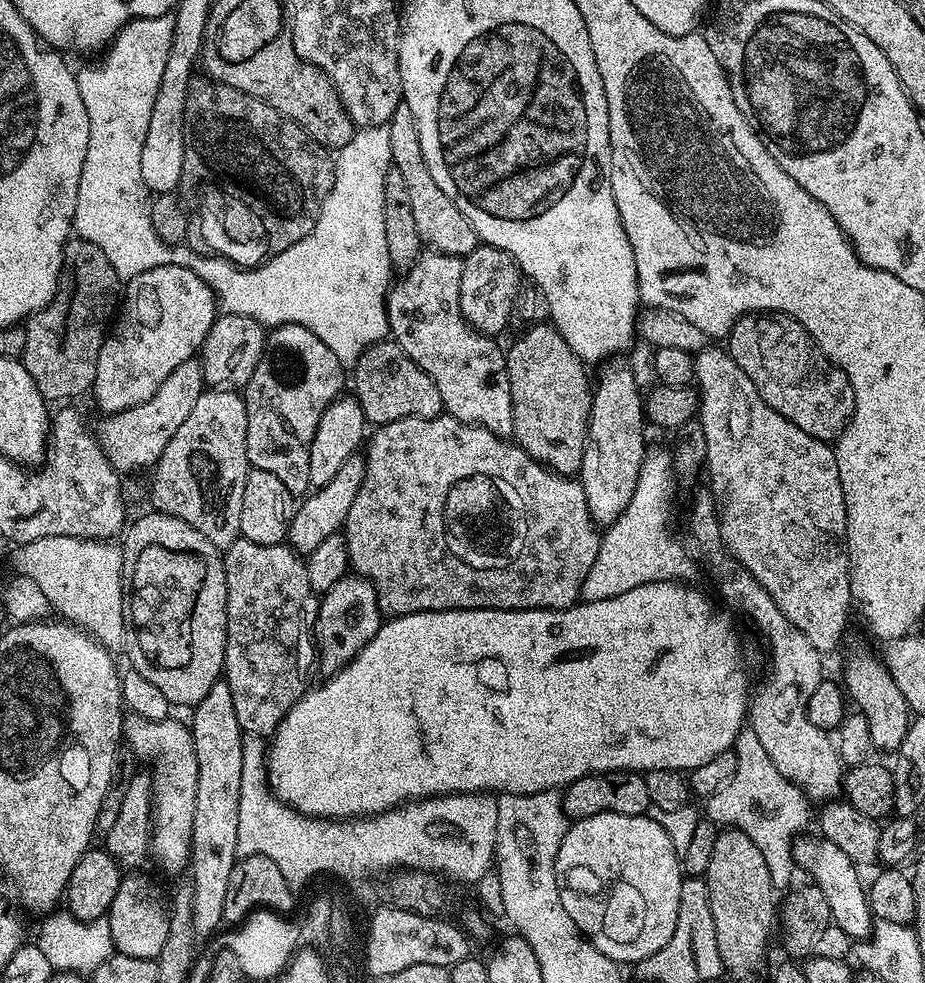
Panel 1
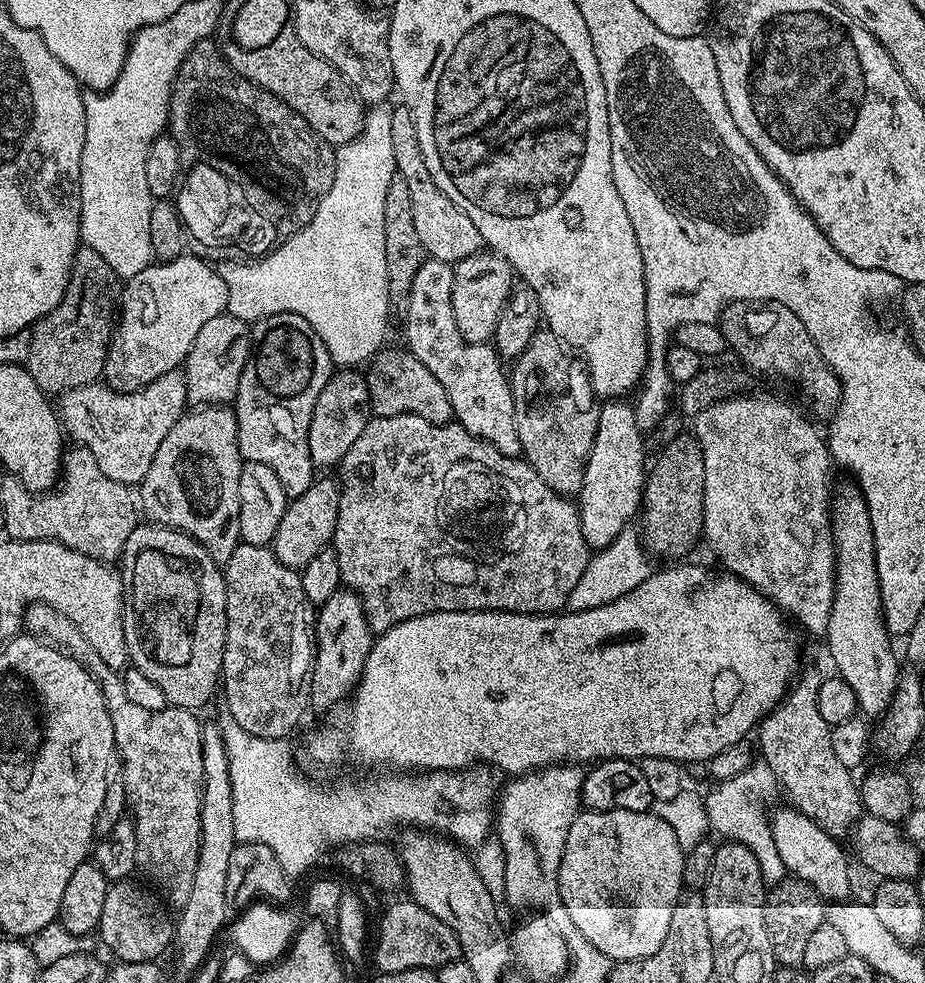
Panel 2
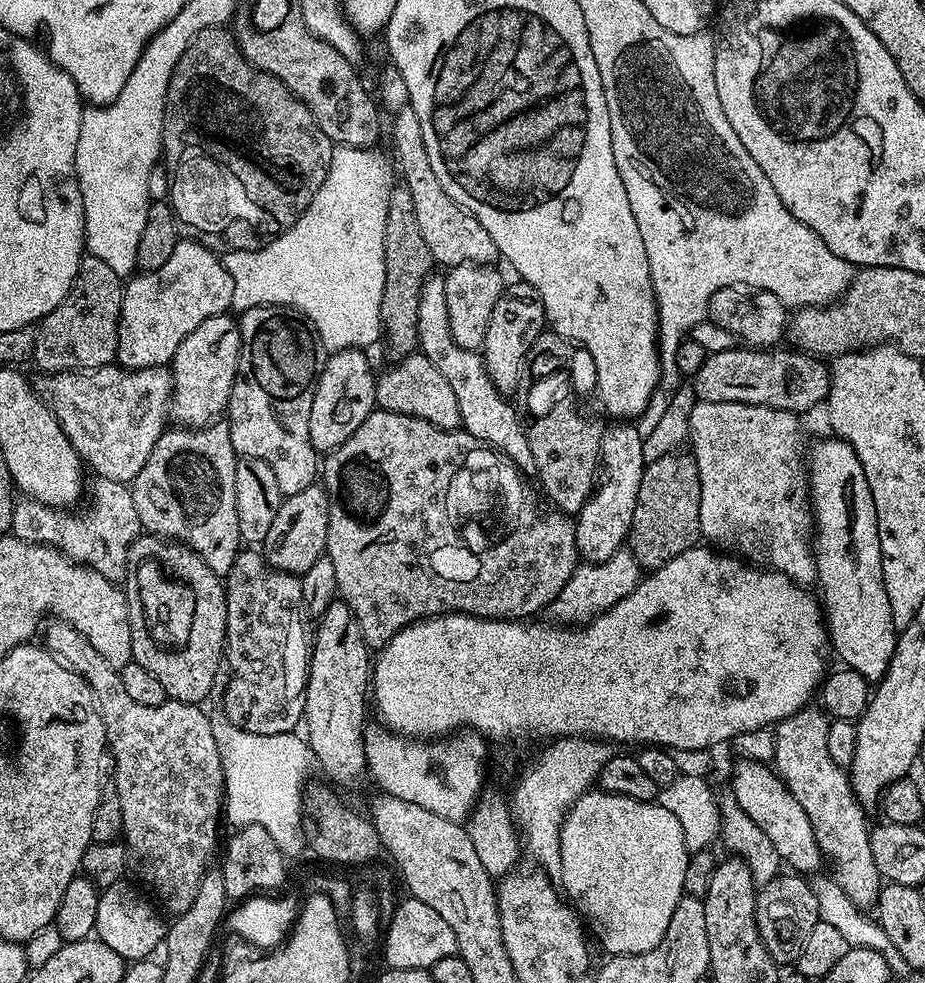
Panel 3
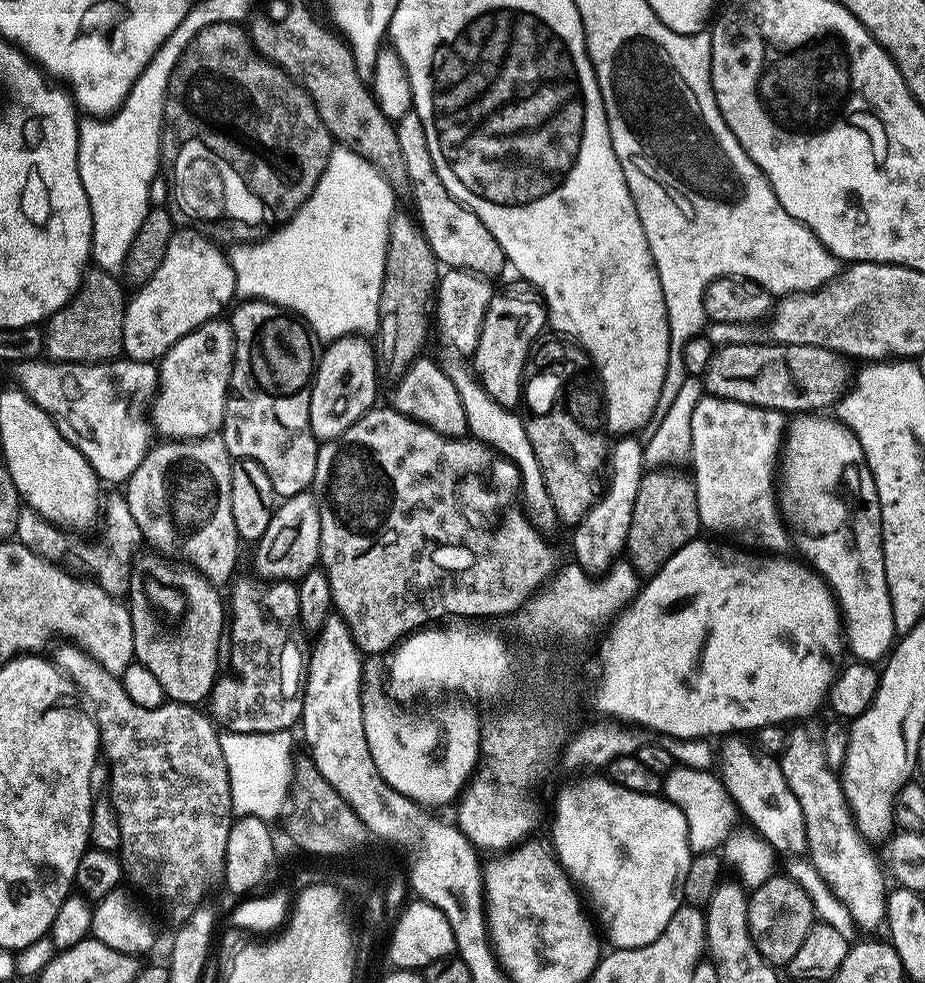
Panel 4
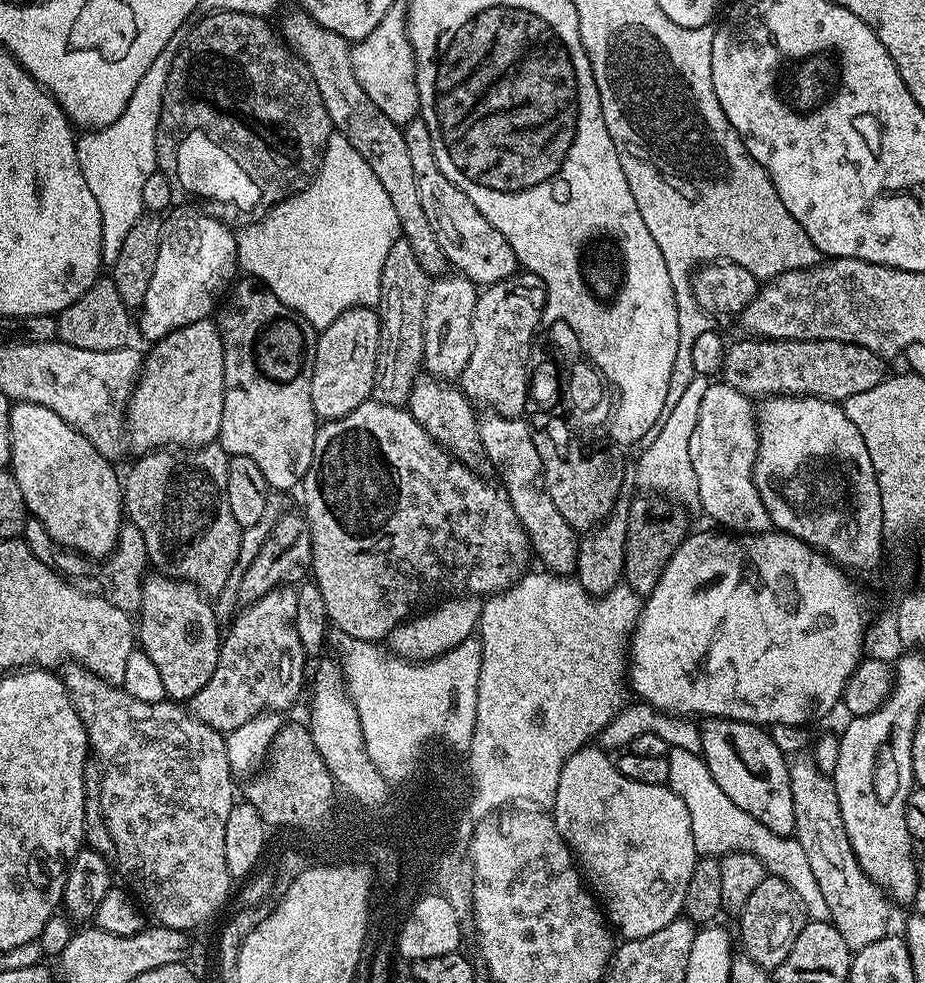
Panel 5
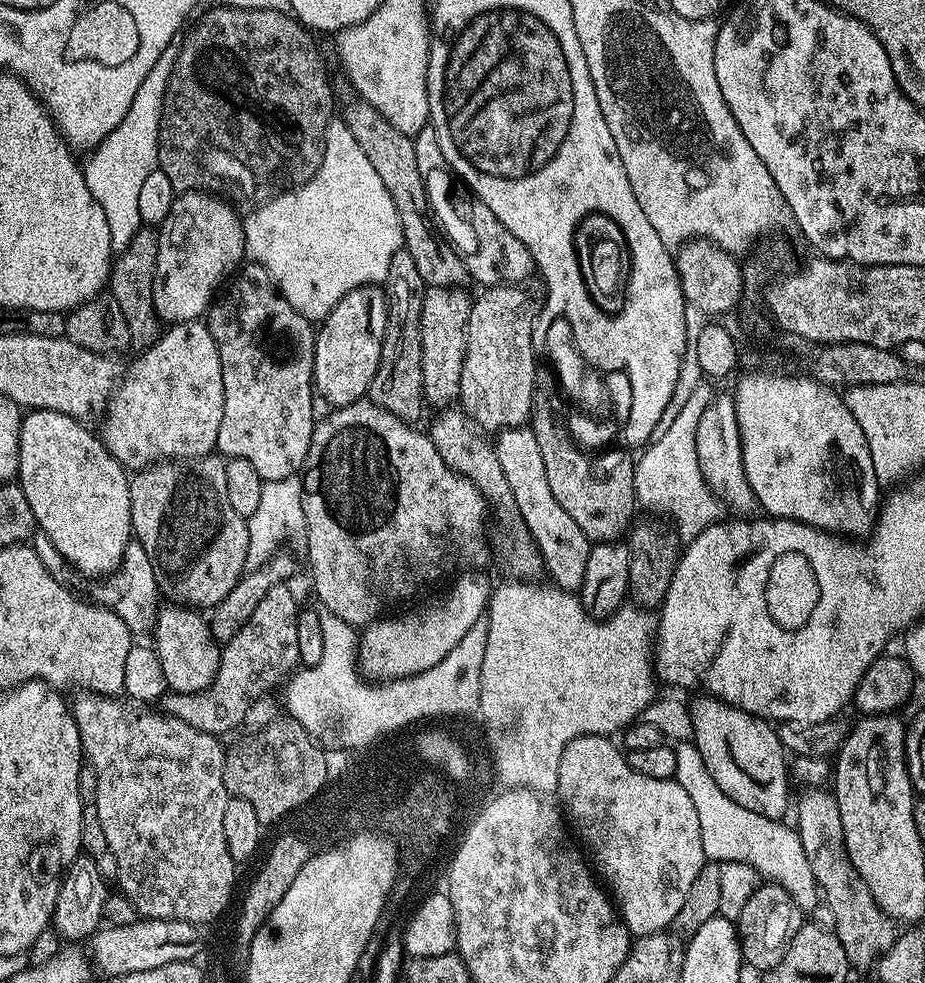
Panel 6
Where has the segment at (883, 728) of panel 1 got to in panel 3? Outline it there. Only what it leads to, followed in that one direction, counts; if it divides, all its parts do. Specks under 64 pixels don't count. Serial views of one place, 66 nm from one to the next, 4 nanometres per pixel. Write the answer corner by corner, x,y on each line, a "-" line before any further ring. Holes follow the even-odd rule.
831,438
832,440
820,440
812,448
812,453
808,456
808,472
806,468
806,492
810,497
810,516
816,519
816,536
814,532
814,555
816,558
816,574
818,577
818,585
824,591
822,595
822,606
826,611
826,627
830,637
830,648
834,653
837,652
841,656
843,663
854,669
858,674
862,674
870,682
878,682
886,674
886,670
890,666
890,658
896,649
898,639
898,630
894,626
894,618
890,614
890,598
886,598
886,586
882,578
882,546
878,538
878,514
874,506
874,494
870,490
870,482
866,482
866,470
862,470
862,462
858,458
858,454
854,454
852,447
844,440
839,438

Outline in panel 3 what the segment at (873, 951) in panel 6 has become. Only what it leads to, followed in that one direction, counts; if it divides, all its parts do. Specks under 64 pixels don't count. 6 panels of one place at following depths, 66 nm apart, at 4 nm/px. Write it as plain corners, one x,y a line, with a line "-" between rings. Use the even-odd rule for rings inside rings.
809,706
790,714
788,718
775,725
776,733
776,759
774,771
783,780
784,785
794,794
798,806
806,810
806,818
810,820
811,832
820,847
820,855
825,861
832,863
834,879
837,886
844,891
846,898
856,904
861,910
868,910
880,899
882,877
874,866
873,855
870,854
870,826
864,822
865,809
856,801
852,793
852,781
849,773
843,767
835,764
830,758
827,746
827,730
830,723
829,717
819,707

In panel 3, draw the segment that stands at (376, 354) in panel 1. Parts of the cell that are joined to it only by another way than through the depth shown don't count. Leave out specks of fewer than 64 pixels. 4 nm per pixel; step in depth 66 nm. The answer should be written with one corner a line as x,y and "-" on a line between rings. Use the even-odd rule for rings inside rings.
422,354
403,357
393,368
382,371
376,378
376,402
383,411
401,412
404,416
416,416
447,432
461,427
458,398
446,378
438,371
438,366

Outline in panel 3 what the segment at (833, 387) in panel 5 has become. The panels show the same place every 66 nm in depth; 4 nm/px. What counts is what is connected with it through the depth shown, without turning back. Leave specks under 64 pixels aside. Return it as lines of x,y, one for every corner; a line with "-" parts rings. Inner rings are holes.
737,346
730,350
707,353
696,375
691,377
690,386
696,392
697,401
734,402
735,404
761,404
767,408
781,408
787,412
803,414
815,404
823,405
832,389
832,374
827,363
819,355
801,350
757,350
752,346

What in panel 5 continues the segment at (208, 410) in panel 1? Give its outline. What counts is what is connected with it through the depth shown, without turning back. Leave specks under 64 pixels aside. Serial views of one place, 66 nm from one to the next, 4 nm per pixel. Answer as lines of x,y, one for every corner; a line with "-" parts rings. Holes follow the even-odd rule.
219,443
203,444
191,450
157,450
141,455
122,480
124,510
127,519
146,538
149,565
159,575
185,580
205,594
217,594
226,584
238,559
241,526
230,514
226,502
226,470
229,455

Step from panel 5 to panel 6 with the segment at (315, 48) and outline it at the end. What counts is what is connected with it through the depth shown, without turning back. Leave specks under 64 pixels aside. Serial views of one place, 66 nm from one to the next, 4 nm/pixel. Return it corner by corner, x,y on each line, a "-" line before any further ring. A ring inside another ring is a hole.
359,98
351,99
344,104
342,118
346,126
350,126
350,134
354,134
366,158
370,158
374,170
378,170
378,178
382,178
382,186
386,186
390,198
394,198
394,210
398,210
398,222
402,222
404,247
407,248
410,258
414,258
414,263
418,266
418,274
422,274
428,288
438,286
459,288
467,285
470,277
464,260
437,231
430,219
422,174
418,174
418,157
414,155
413,137
402,134
402,130
390,126
390,122
382,118
382,114
378,114
374,106
370,106
370,102

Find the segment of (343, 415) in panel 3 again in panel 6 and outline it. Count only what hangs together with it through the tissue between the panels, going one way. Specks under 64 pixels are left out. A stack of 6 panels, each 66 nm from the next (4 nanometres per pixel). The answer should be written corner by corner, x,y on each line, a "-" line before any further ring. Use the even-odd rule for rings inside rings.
367,284
364,288
355,288
346,294
330,310
330,314
324,320
319,321
315,329
316,349
314,350
314,370
312,379
315,391
332,408
341,408
347,404
353,404
356,400
367,397
368,387
378,370
378,362
382,354
382,342
386,334
386,318
388,317
388,298
384,294
383,287

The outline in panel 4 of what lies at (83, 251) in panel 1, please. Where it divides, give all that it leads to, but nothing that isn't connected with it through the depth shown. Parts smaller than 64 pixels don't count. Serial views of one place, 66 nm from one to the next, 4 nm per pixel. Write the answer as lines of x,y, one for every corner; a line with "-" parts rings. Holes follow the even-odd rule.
92,270
85,275
72,301
59,308
46,321
44,346
51,359
99,362
115,360
123,353
122,322
126,292
124,296
119,283
121,281
111,272

